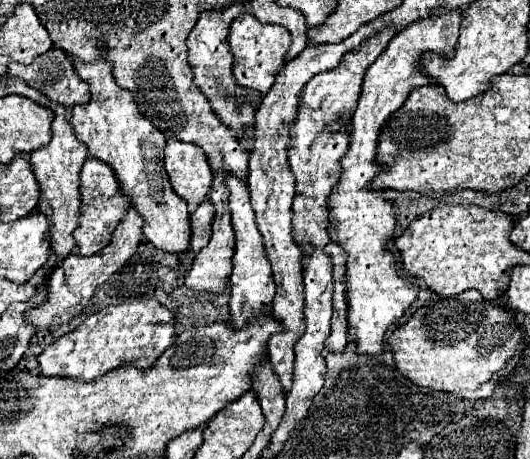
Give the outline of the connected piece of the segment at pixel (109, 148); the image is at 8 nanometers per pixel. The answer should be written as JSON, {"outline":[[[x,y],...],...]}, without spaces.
{"outline":[[[69,55],[75,73],[81,81],[89,85],[91,101],[87,105],[77,105],[71,109],[71,125],[79,141],[83,141],[91,153],[111,165],[117,179],[131,197],[133,205],[145,219],[143,235],[157,247],[171,255],[181,255],[191,243],[191,221],[187,215],[187,203],[173,191],[169,177],[163,167],[165,135],[155,129],[155,125],[143,117],[139,103],[129,89],[123,89],[113,79],[113,63],[107,59],[97,59],[93,63],[83,63],[75,55]]]}

